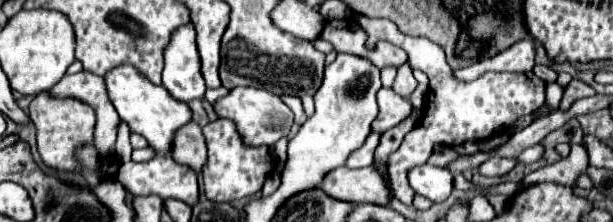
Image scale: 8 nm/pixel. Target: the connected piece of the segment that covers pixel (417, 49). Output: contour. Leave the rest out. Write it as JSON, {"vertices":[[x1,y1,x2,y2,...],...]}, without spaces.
{"vertices":[[360,16,358,24,368,34,367,46,374,48,378,40,388,40,400,46,408,54,408,63,413,69,423,71,430,78,430,98,418,120,418,124,406,134,404,142,396,152,388,156,388,168,392,178,392,190,398,200,412,204,414,190,408,182,408,172,416,166,426,164,428,156,434,152,436,144,460,146,466,140,486,140,496,132,508,130,518,118,532,114,544,104,544,82,536,76,536,82,522,72,486,72,474,82,456,82,452,70,446,61,442,46,426,38,408,38,404,36,390,20,386,18,366,18]]}

